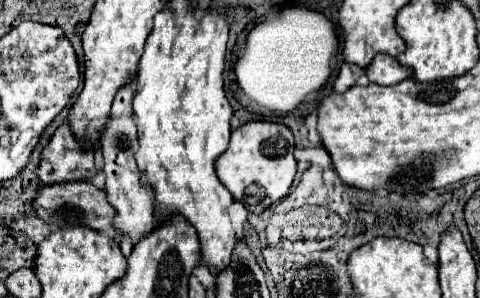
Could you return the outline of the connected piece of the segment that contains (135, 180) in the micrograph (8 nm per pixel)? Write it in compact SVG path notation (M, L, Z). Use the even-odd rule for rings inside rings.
M134 81L126 83L126 87L122 87L122 91L118 91L118 95L114 97L110 119L100 133L100 149L106 173L106 195L110 205L114 205L118 211L118 215L114 217L114 229L120 231L122 235L130 235L132 243L136 243L154 229L156 217L154 217L154 189L142 183L140 171L134 161L134 155L138 151L138 135L134 127L132 99L134 99Z

